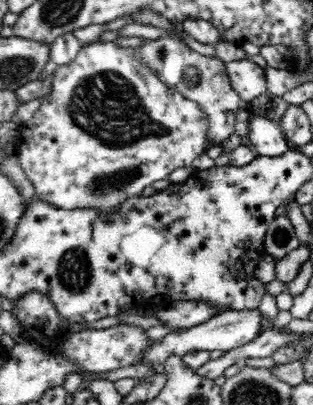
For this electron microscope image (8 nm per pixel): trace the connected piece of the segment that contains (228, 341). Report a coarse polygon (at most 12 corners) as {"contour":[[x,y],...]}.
{"contour":[[260,309],[228,310],[160,341],[139,366],[191,352],[243,347],[259,336]]}

